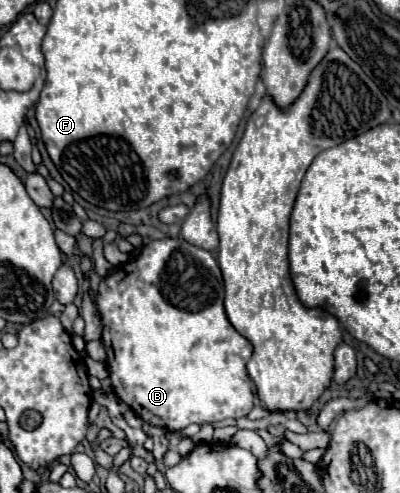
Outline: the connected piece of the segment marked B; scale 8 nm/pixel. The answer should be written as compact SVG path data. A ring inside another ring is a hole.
M181 237L151 241L137 259L127 261L111 275L103 277L97 291L95 305L103 323L101 341L107 351L113 391L145 423L175 433L191 423L205 425L223 419L239 419L253 409L255 393L247 373L253 345L239 335L227 319L221 269L209 251L189 245Z

